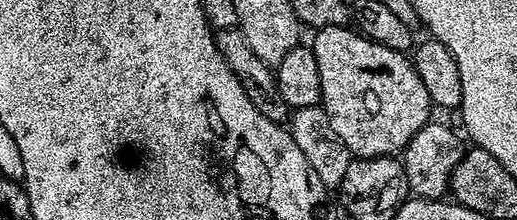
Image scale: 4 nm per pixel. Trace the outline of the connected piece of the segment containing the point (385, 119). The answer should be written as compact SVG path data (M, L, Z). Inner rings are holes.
M323 26L313 31L312 49L316 64L320 64L321 105L332 120L336 136L345 144L354 158L389 158L398 156L406 146L431 121L432 103L413 61L403 51L393 50L359 34L346 26Z

